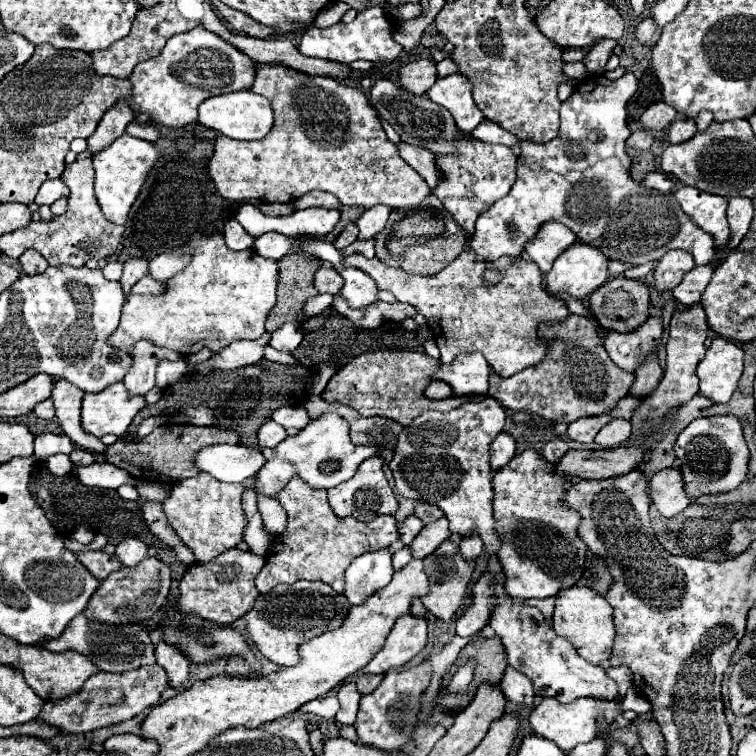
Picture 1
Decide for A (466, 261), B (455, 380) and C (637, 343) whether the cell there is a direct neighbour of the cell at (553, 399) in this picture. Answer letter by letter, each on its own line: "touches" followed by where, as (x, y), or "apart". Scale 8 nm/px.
A: touches (545, 353)
B: touches (488, 383)
C: touches (609, 355)

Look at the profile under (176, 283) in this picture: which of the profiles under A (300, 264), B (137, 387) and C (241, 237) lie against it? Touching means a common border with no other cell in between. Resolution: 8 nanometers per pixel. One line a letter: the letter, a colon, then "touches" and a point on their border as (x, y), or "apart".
A: touches (275, 294)
B: touches (155, 346)
C: touches (232, 248)

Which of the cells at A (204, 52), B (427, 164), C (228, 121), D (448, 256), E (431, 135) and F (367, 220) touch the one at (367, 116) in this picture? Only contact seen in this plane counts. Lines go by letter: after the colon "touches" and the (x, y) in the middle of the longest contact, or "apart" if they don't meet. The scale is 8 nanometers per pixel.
A: touches (254, 78)
B: touches (411, 167)
C: touches (271, 127)
D: touches (412, 206)
E: touches (373, 105)
F: touches (380, 203)

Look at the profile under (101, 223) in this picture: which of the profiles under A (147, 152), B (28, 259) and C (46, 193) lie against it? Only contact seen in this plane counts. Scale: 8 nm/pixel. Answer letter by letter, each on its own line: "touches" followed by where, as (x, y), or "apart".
A: touches (96, 198)
B: touches (43, 256)
C: touches (66, 185)

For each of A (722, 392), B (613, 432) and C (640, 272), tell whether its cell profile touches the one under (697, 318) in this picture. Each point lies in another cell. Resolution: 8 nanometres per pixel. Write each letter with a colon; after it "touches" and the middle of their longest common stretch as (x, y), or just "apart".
A: touches (696, 370)
B: touches (631, 429)
C: apart

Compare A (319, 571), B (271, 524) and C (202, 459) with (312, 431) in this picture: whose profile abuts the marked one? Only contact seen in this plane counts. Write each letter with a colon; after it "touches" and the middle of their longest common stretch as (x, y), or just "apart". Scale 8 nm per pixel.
A: touches (303, 482)
B: touches (267, 496)
C: touches (262, 464)

